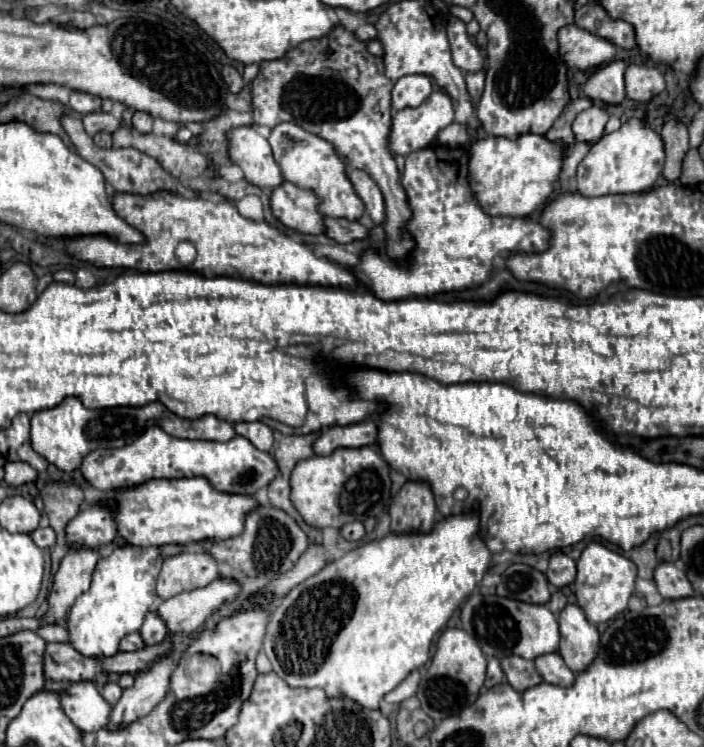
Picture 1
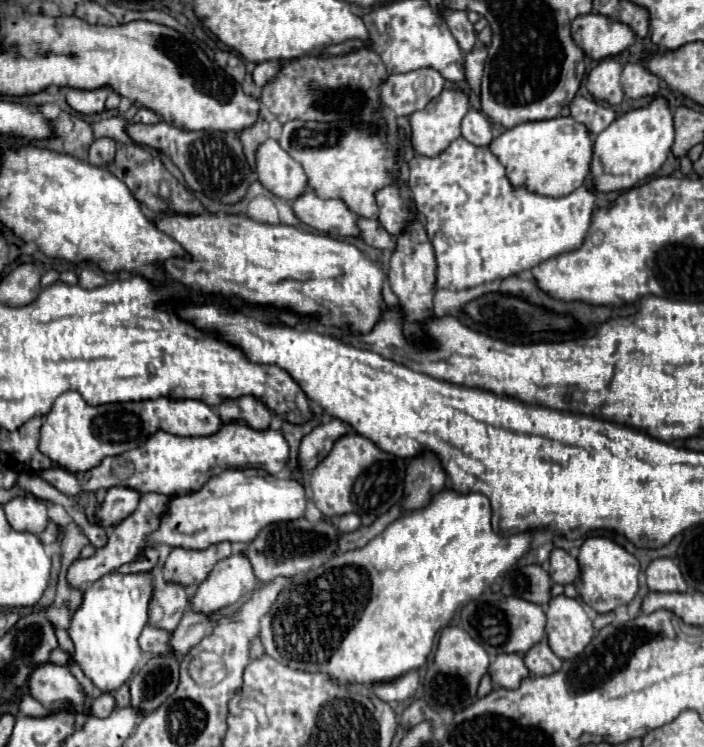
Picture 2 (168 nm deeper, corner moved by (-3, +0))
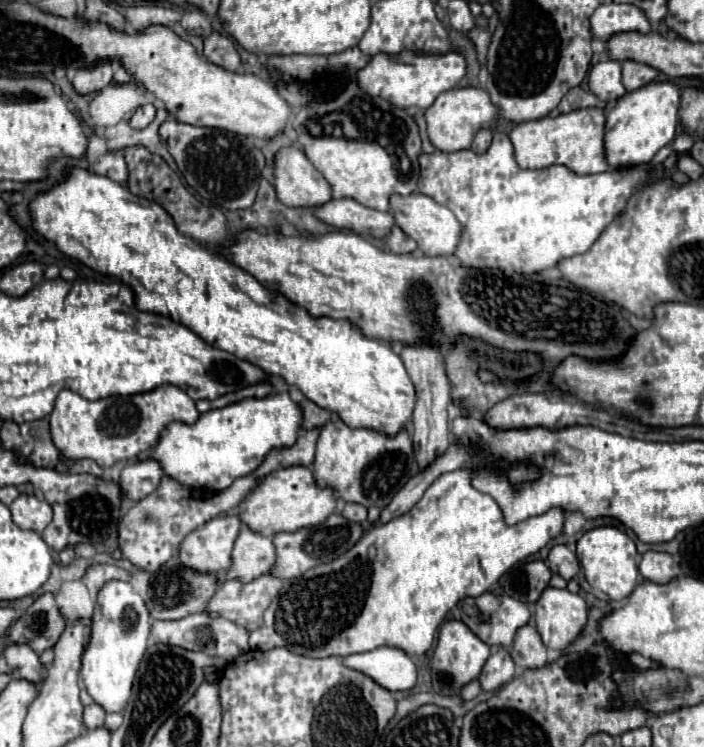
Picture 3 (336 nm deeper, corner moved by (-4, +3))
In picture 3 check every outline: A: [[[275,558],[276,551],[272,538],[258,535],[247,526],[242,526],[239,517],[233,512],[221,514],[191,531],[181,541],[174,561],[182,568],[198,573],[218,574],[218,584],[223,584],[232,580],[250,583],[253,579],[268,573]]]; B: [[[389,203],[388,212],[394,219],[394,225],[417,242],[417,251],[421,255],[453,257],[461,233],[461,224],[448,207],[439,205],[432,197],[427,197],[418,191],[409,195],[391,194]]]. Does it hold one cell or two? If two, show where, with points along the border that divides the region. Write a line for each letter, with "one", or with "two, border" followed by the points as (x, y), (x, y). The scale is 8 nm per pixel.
A: two, border (242, 526), (234, 540), (228, 566), (218, 574)
B: one

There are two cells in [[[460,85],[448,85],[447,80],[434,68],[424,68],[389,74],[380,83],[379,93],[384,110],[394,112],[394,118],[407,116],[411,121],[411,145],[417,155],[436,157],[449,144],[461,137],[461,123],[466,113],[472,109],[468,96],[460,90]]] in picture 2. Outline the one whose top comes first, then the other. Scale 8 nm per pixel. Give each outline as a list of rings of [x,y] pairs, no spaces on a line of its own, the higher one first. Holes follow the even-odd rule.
[[[434,68],[389,74],[379,86],[381,105],[386,111],[390,108],[394,118],[409,117],[427,108],[446,86],[447,80]]]
[[[448,85],[437,99],[429,103],[427,108],[413,112],[411,121],[411,145],[417,155],[436,157],[447,149],[449,144],[461,137],[461,123],[466,113],[472,109],[468,96],[460,90],[460,85]]]

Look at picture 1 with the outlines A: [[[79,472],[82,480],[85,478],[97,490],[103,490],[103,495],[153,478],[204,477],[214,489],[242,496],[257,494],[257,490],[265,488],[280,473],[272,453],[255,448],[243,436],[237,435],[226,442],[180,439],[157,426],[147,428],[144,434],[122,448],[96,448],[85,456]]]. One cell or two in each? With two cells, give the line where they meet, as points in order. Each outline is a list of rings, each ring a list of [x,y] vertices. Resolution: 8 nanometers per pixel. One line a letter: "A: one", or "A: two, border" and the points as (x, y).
A: one

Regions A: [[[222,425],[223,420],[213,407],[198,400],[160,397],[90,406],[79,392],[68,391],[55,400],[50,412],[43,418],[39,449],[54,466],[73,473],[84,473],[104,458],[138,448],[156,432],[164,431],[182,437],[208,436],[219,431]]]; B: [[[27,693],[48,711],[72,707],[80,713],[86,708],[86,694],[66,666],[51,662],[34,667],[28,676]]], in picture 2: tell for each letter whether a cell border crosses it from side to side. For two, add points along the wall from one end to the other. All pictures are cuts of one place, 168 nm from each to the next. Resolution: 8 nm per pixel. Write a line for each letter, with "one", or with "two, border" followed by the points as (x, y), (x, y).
A: one
B: one

